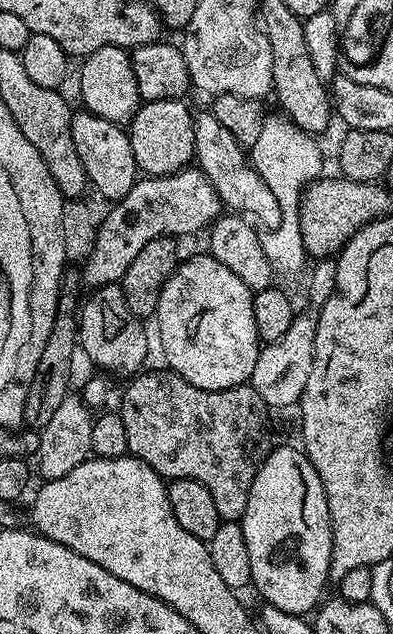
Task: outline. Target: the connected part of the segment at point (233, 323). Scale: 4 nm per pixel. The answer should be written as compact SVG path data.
M210 254L203 255L181 259L166 278L154 323L160 331L167 367L186 382L217 392L251 381L262 342L254 326L254 293L222 262Z

